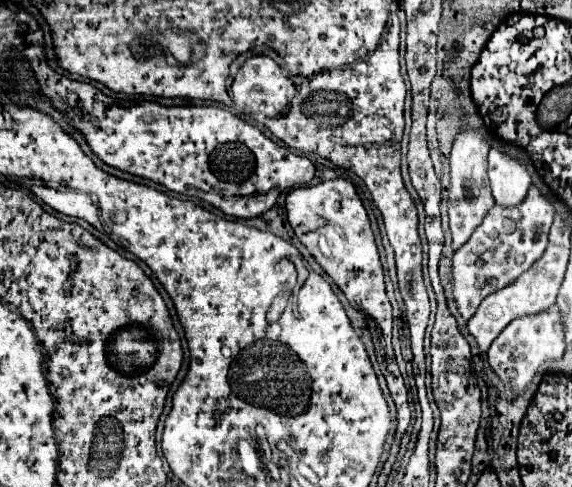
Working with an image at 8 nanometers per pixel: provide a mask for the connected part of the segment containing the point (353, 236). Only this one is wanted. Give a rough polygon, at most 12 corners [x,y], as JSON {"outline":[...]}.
{"outline":[[342,178],[296,188],[286,212],[298,240],[376,324],[372,342],[398,428],[410,406],[392,350],[368,214]]}

